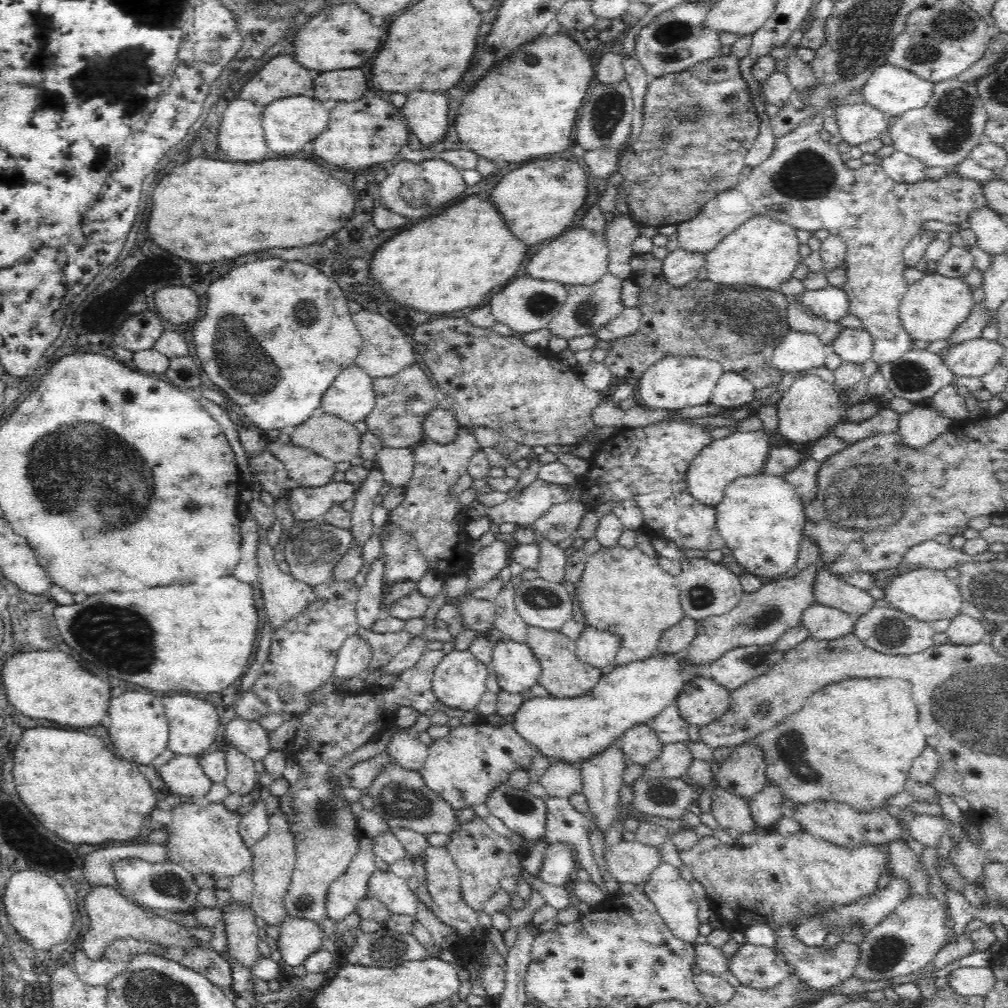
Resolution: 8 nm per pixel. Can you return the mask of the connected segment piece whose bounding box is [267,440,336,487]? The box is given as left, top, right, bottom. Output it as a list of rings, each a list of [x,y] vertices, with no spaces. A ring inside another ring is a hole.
[[[269,440],[267,449],[288,470],[288,477],[297,480],[301,487],[320,487],[332,482],[336,464],[316,455],[316,452],[290,442],[283,444]]]

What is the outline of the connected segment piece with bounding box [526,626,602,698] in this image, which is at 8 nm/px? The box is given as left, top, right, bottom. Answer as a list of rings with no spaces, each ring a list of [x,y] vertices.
[[[529,626],[526,640],[541,664],[541,675],[538,683],[544,686],[552,697],[577,697],[588,694],[602,676],[599,668],[577,659],[576,642],[560,633],[558,629],[548,630]]]

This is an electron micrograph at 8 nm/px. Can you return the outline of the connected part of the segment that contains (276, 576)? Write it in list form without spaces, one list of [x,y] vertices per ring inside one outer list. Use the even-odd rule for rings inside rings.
[[[258,527],[257,535],[259,536],[258,550],[256,551],[257,561],[260,567],[259,582],[261,583],[261,594],[264,601],[264,607],[273,632],[280,628],[285,622],[293,619],[300,614],[312,602],[316,602],[314,586],[306,584],[291,574],[280,571],[278,563],[275,561],[275,552],[273,546],[268,544],[266,534],[262,527]]]

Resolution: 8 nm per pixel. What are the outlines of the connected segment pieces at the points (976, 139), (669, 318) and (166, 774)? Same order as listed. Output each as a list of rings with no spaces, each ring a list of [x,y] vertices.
[[[958,79],[941,80],[933,85],[932,98],[924,108],[914,108],[903,116],[895,117],[890,127],[890,137],[896,151],[902,151],[918,160],[927,167],[942,166],[950,169],[968,157],[972,149],[980,142],[984,141],[985,125],[988,121],[987,110],[984,101],[978,94],[976,83],[961,81]]]
[[[651,252],[634,253],[630,262],[630,278],[640,289],[637,307],[641,312],[641,322],[635,333],[614,339],[607,350],[603,363],[610,369],[616,381],[636,381],[657,360],[676,355],[701,356],[717,360],[725,372],[743,374],[744,378],[757,388],[778,384],[781,381],[781,371],[772,366],[771,358],[776,345],[791,331],[787,323],[789,299],[784,293],[750,285],[716,284],[708,279],[694,279],[686,286],[674,288],[665,282],[663,260],[656,258]]]
[[[176,755],[176,758],[172,758],[172,760],[159,766],[155,770],[156,772],[160,772],[158,776],[162,778],[162,782],[165,783],[173,793],[180,795],[183,799],[192,797],[196,800],[204,801],[204,796],[208,794],[211,784],[213,783],[203,771],[197,756]]]

